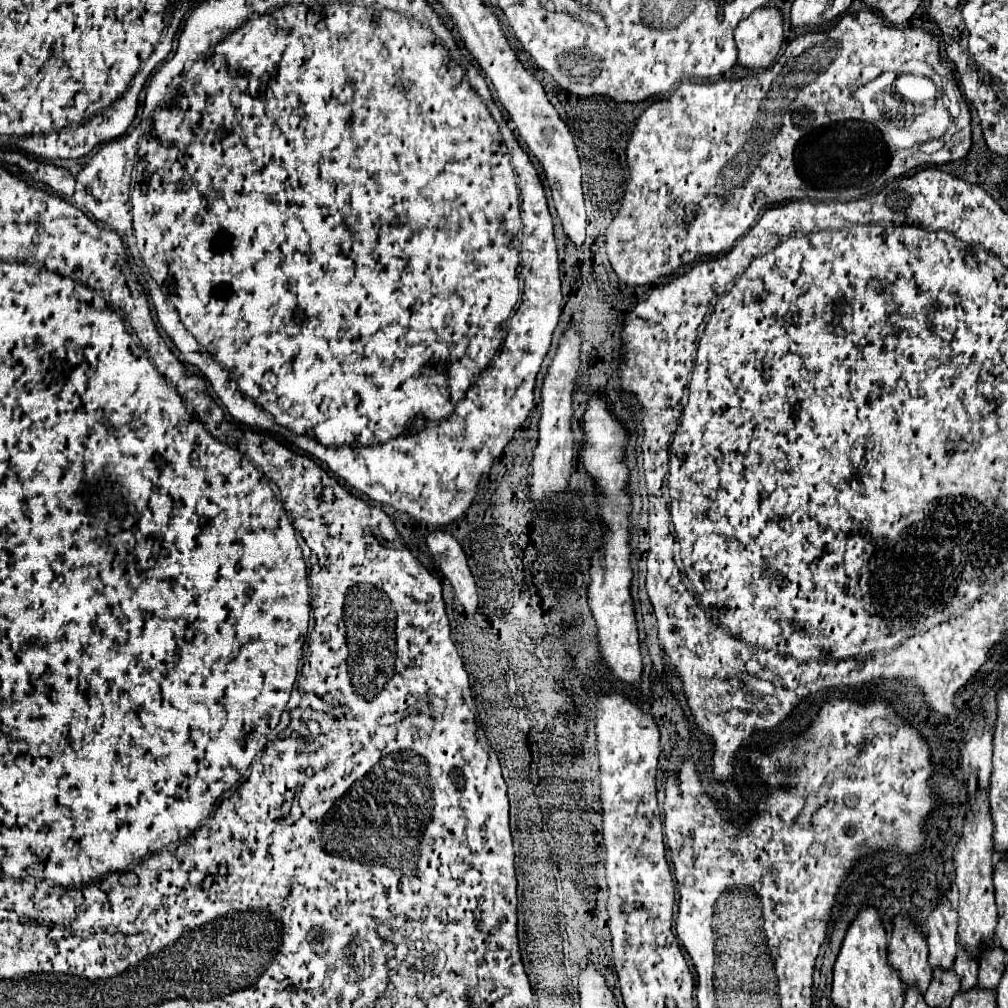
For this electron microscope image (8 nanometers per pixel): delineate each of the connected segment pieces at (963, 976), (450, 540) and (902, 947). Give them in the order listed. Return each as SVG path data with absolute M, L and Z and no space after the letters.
M962 947L958 949L958 957L954 961L954 971L956 971L956 975L960 975L960 991L970 991L976 985L978 963Z
M442 529L428 533L426 543L434 559L440 563L440 571L452 583L460 603L464 603L468 613L476 613L476 607L478 607L476 585L460 543L454 539L452 533Z
M896 919L888 947L888 963L900 973L900 981L906 987L914 985L924 995L932 979L932 969L928 967L928 943L910 919Z

